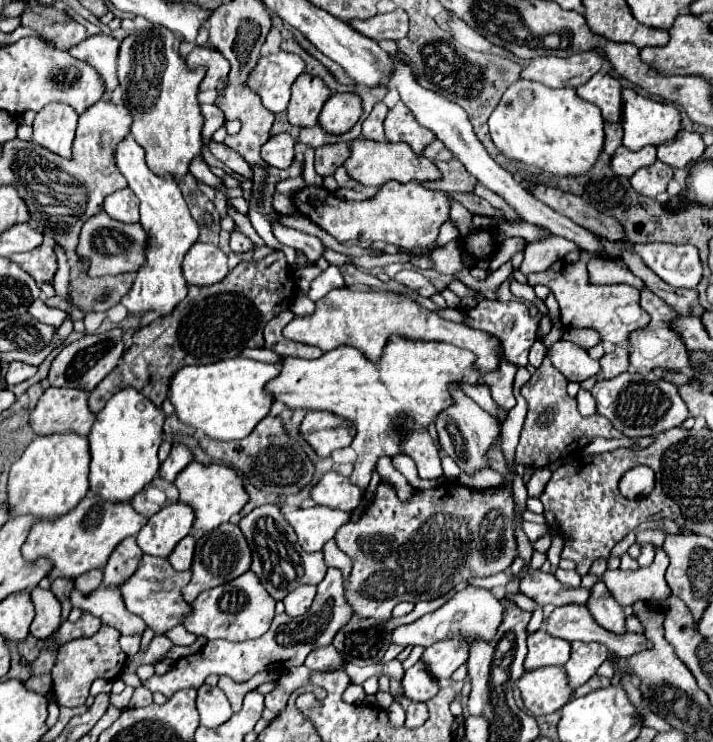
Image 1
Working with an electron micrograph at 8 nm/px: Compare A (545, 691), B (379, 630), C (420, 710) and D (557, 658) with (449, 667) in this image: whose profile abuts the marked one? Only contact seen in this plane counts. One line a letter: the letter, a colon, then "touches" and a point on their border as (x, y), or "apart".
A: apart
B: apart
C: apart
D: apart

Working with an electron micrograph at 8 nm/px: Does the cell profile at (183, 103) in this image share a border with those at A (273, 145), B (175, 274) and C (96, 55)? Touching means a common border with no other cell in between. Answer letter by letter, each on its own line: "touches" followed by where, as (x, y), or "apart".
A: apart
B: touches (145, 159)
C: touches (117, 64)

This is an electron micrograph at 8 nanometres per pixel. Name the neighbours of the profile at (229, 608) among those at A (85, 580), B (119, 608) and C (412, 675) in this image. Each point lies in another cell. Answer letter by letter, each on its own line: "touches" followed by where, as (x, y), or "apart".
A: apart
B: apart
C: apart

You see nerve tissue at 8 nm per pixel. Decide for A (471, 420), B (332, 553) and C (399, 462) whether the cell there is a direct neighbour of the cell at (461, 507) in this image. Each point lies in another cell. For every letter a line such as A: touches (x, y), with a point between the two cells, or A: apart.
A: touches (489, 454)
B: touches (347, 554)
C: touches (428, 488)

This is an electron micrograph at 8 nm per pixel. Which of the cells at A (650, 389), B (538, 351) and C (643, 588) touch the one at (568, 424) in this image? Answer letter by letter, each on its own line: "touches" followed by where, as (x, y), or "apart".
A: touches (610, 423)
B: touches (542, 361)
C: apart

